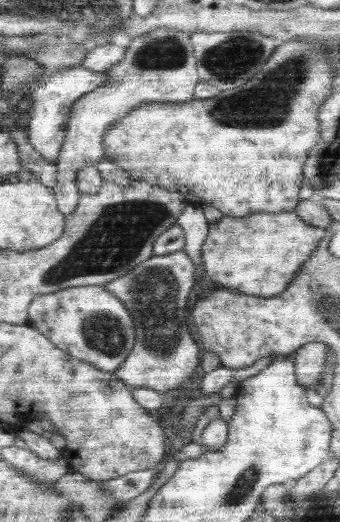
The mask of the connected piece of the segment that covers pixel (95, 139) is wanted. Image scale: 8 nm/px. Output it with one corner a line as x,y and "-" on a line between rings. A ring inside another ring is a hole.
170,27
156,29
154,33
134,39
124,60
108,71
110,81
76,101
57,164
59,183
54,189
60,210
65,215
76,212
80,205
82,192
78,186
79,172
88,166
96,167
108,158
105,137
130,112
150,102
186,104
196,99
201,76
199,57
196,56
192,38
192,33

